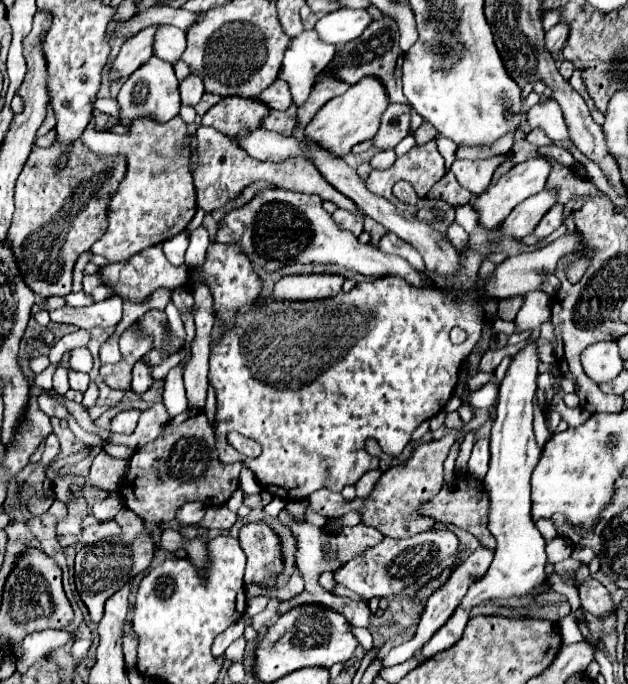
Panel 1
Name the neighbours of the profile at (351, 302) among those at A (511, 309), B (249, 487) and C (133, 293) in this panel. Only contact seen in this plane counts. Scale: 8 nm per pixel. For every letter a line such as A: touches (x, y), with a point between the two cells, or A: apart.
A: touches (511, 296)
B: touches (254, 475)
C: touches (187, 277)

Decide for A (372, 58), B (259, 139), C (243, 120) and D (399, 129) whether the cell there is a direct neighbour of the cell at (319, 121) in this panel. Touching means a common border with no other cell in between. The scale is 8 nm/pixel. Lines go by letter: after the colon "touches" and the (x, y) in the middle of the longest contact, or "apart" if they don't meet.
A: touches (379, 81)
B: touches (301, 146)
C: apart
D: touches (379, 121)

